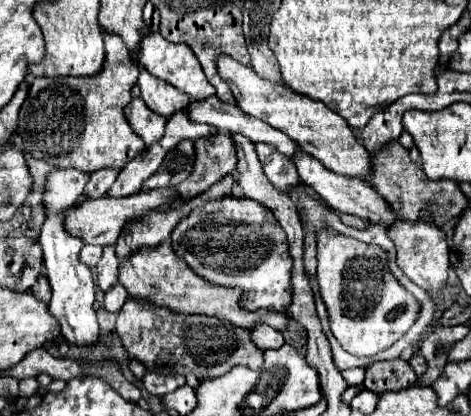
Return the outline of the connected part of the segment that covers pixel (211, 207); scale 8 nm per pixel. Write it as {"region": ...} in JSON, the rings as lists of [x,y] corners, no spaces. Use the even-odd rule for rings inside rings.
{"region":[[[220,198],[208,202],[178,222],[172,232],[172,248],[204,280],[242,288],[242,308],[288,310],[292,300],[292,256],[288,254],[288,240],[282,226],[262,204],[250,198]]]}

